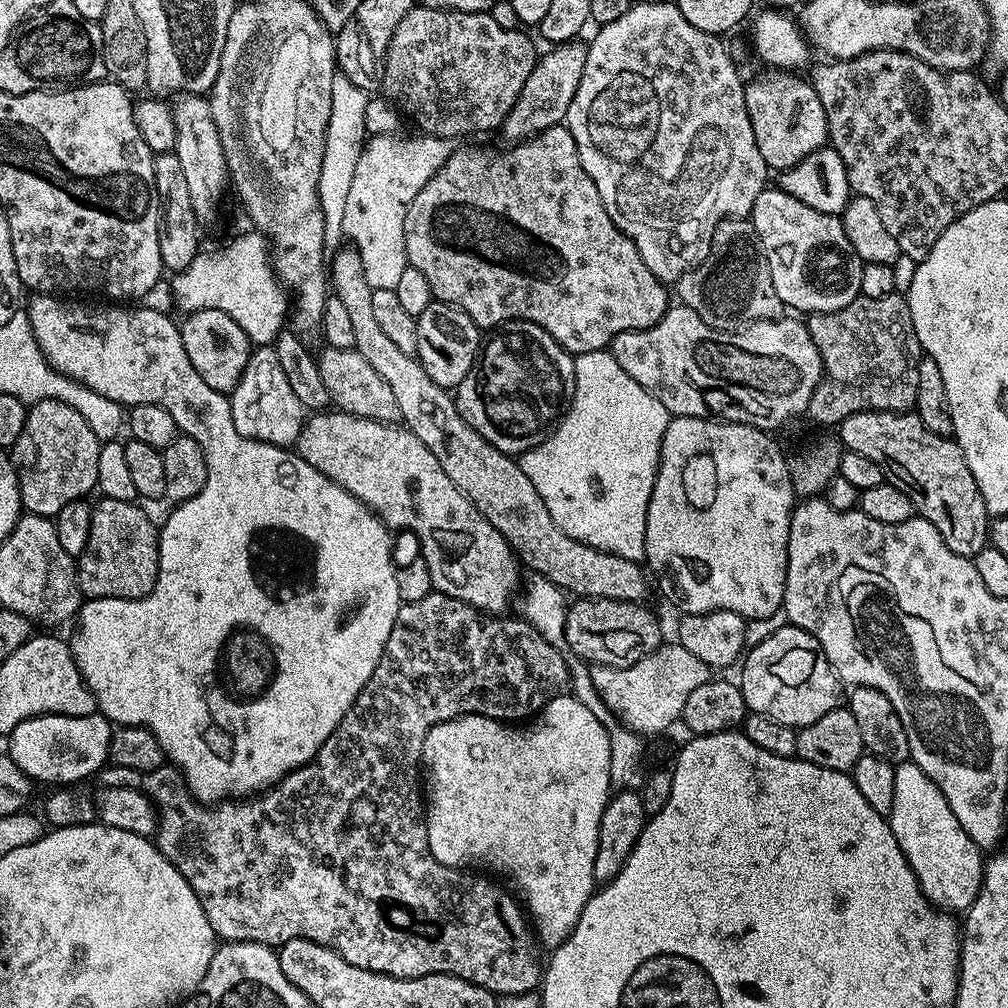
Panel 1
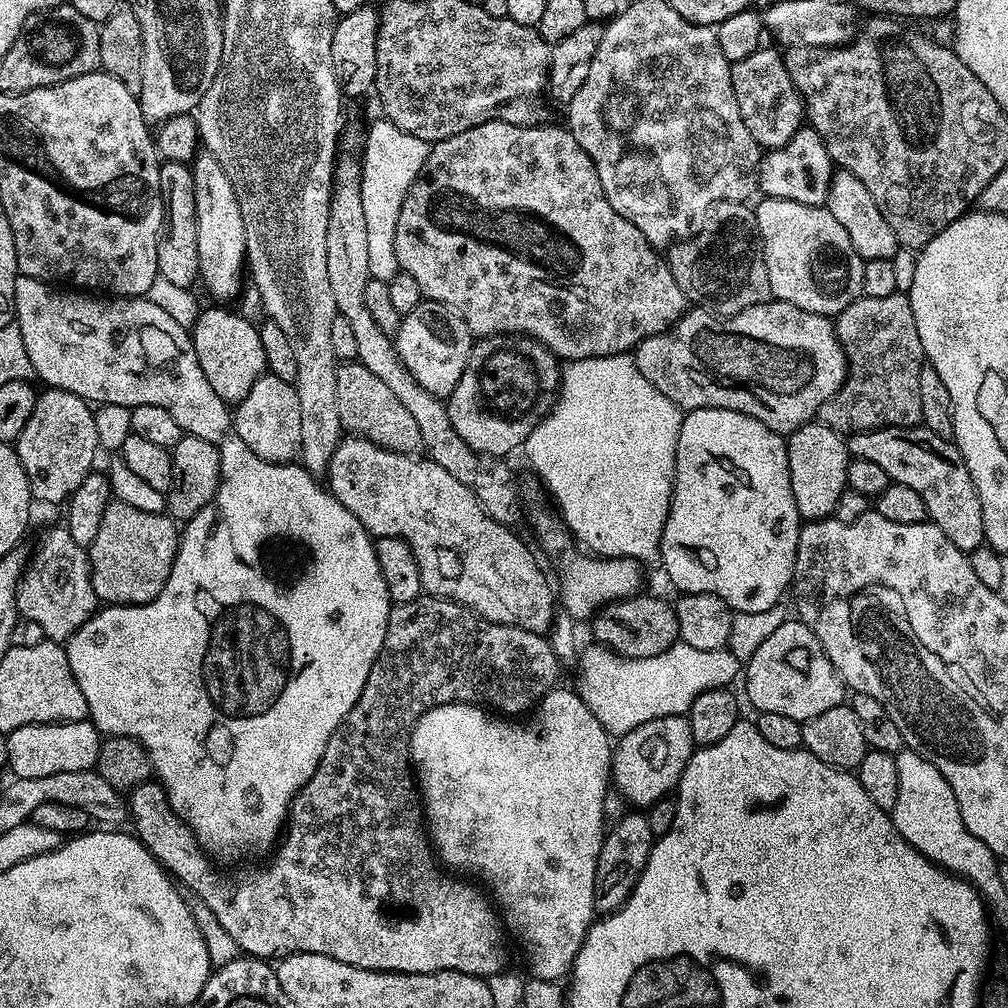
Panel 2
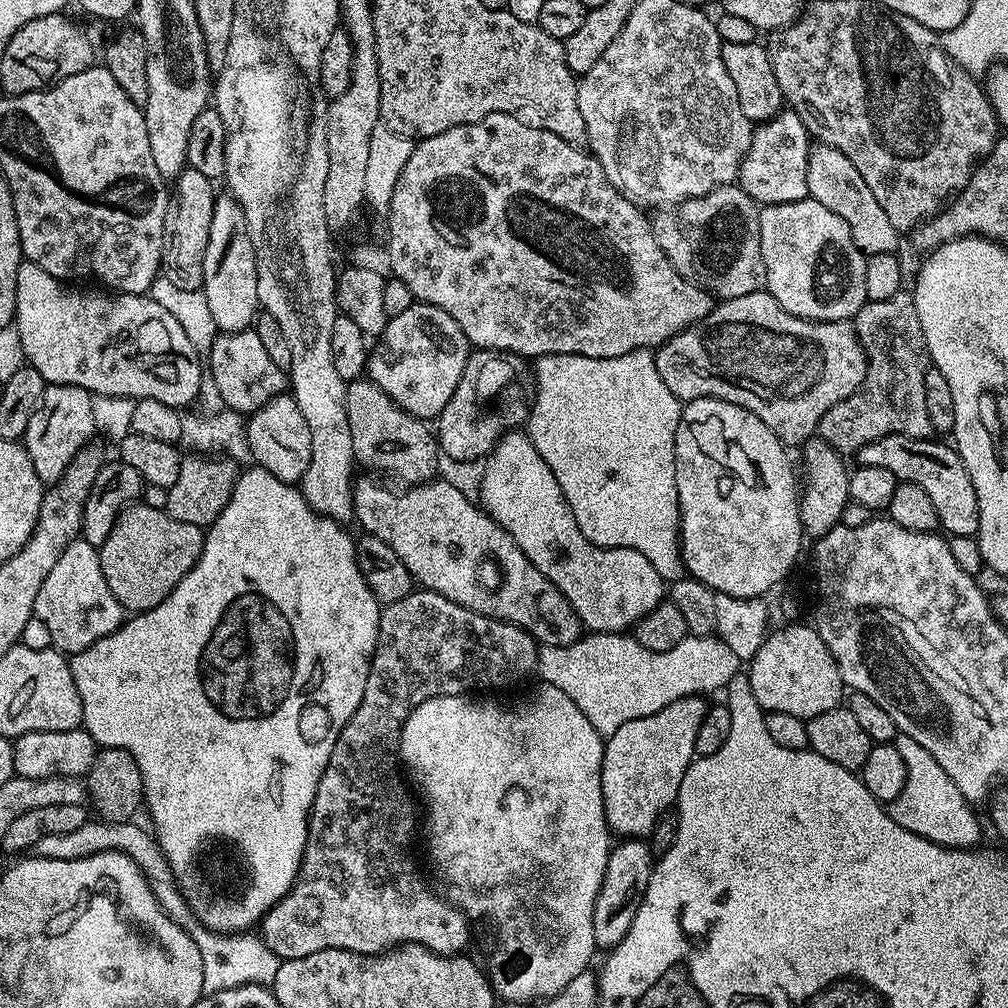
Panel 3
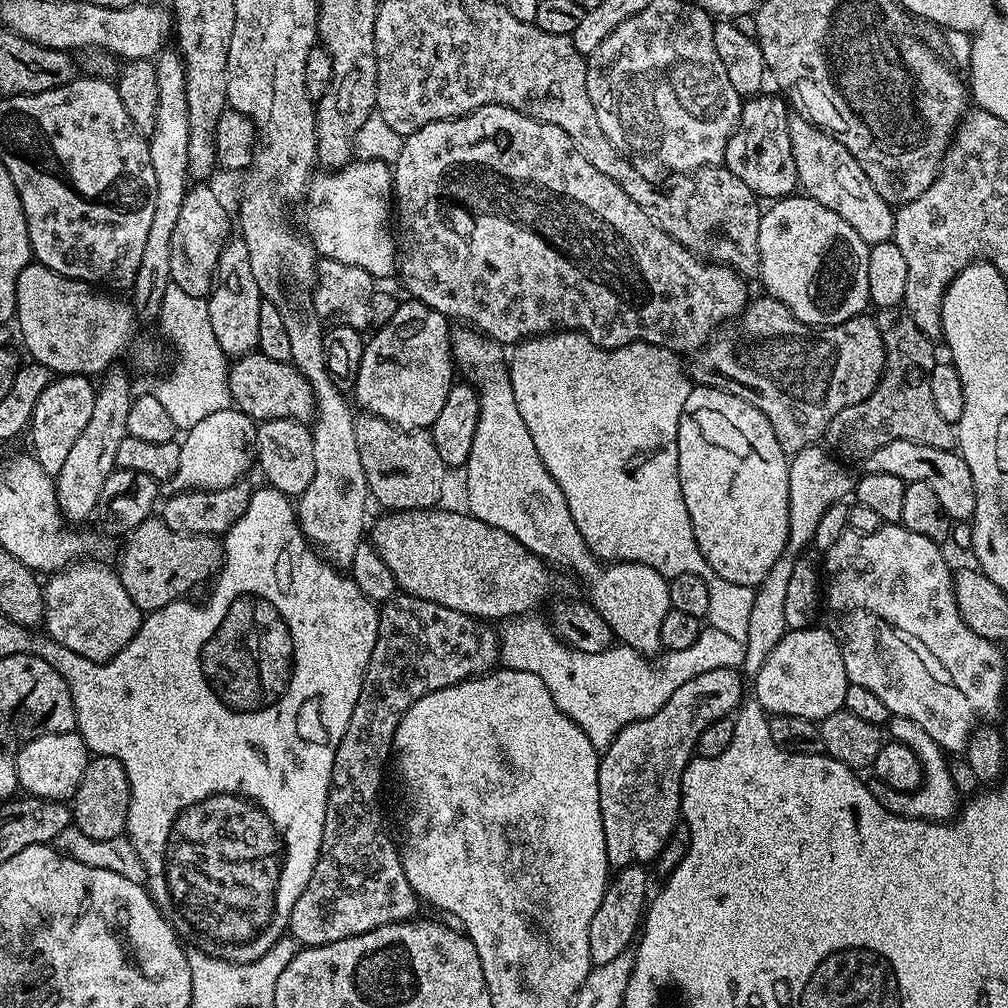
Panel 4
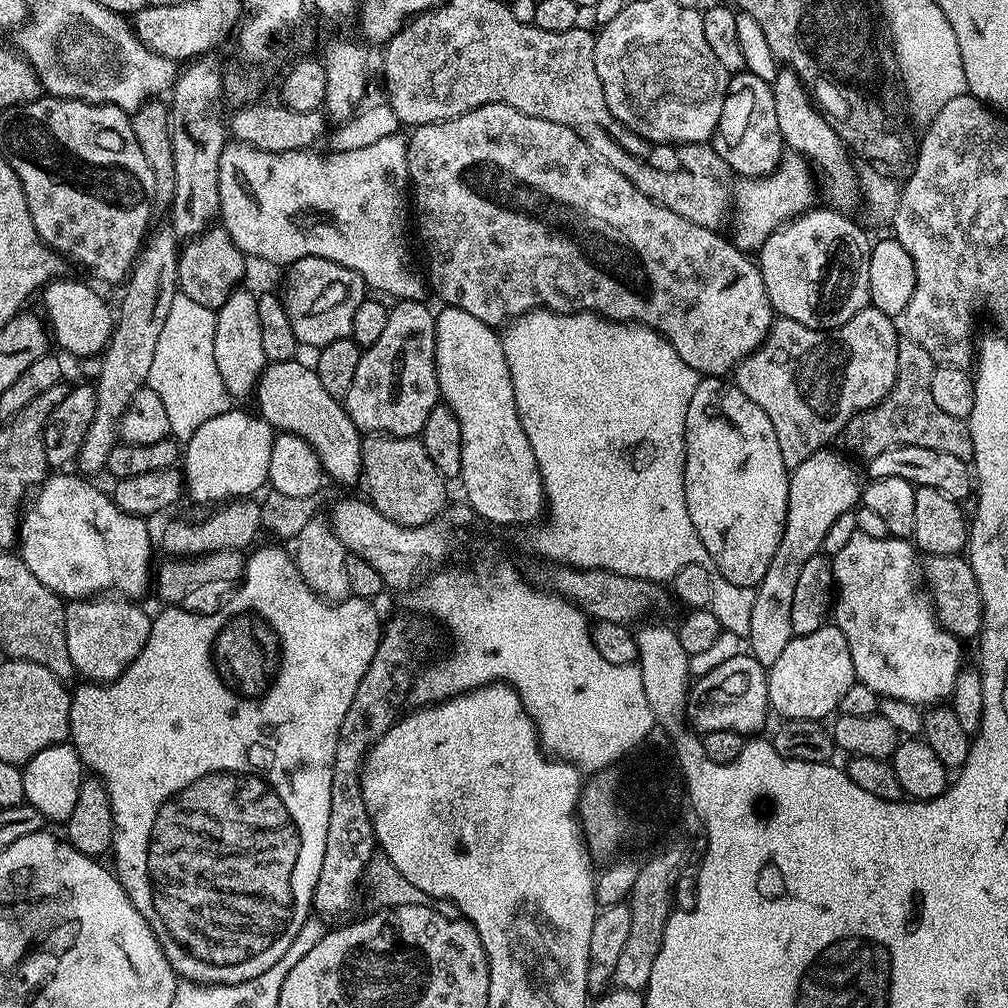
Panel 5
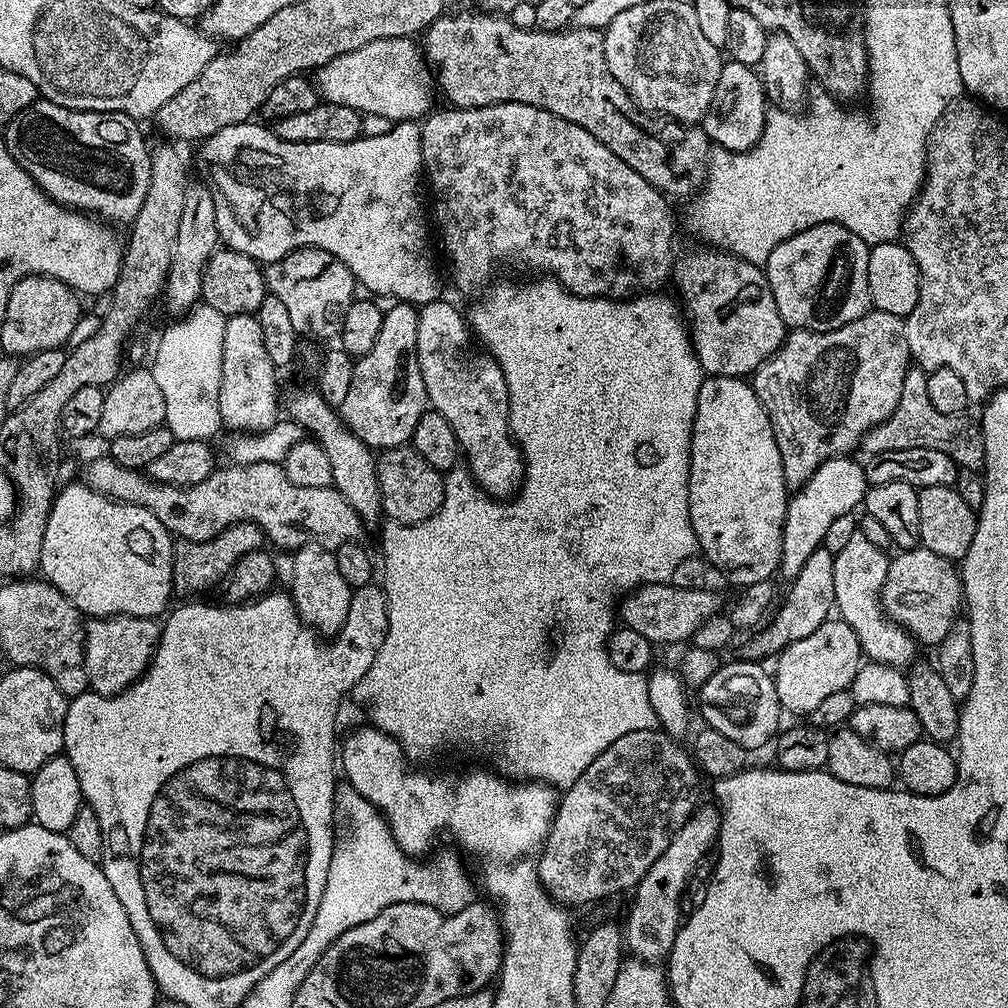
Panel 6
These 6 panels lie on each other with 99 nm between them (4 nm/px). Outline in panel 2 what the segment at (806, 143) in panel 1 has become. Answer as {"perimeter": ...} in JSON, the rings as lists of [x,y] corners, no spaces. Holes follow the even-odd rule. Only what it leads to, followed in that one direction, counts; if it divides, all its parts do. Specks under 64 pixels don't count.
{"perimeter":[[[761,46],[741,60],[731,61],[731,65],[738,114],[742,114],[746,130],[750,130],[750,138],[754,138],[754,142],[764,150],[786,146],[796,131],[805,127],[806,113],[804,100],[786,70],[783,55],[772,48]]]}

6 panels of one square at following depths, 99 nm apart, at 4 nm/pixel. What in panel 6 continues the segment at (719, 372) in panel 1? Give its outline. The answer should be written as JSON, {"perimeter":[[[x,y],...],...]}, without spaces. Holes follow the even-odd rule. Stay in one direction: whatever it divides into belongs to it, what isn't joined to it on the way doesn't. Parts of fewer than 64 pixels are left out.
{"perimeter":[[[869,310],[862,318],[829,332],[792,330],[785,335],[784,345],[752,373],[750,383],[768,411],[778,454],[782,454],[784,483],[789,489],[803,487],[828,459],[851,453],[848,451],[859,445],[865,432],[894,414],[909,367],[904,320],[894,314]]]}

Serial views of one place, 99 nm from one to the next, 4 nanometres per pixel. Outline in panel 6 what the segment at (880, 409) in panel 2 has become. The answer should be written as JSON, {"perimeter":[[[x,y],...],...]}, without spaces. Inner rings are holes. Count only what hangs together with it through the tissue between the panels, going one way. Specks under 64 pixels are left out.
{"perimeter":[[[919,366],[909,367],[906,382],[902,382],[902,398],[898,398],[898,406],[894,406],[894,414],[881,424],[865,432],[860,441],[859,451],[864,451],[865,457],[886,454],[890,450],[910,450],[925,448],[926,450],[942,450],[961,469],[983,469],[984,466],[984,436],[980,433],[980,425],[975,419],[967,420],[967,415],[942,414],[942,410],[930,402],[930,394],[926,394],[928,373]]]}

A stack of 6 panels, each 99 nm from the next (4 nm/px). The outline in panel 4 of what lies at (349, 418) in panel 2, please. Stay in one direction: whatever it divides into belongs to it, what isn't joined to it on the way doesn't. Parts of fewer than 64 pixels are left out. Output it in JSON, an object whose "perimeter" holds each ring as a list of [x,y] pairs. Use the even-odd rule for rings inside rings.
{"perimeter":[[[361,411],[356,416],[356,429],[354,438],[358,442],[358,458],[362,458],[362,470],[366,474],[368,495],[384,507],[384,510],[393,512],[419,512],[435,508],[441,503],[440,491],[444,488],[444,475],[446,469],[442,458],[438,455],[432,441],[432,433],[428,430],[408,432],[405,428],[394,426],[374,414]]]}

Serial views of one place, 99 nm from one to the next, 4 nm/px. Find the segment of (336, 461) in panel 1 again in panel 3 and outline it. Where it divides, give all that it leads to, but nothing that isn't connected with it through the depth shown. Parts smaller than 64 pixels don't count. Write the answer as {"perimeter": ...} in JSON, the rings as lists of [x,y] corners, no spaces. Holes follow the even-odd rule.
{"perimeter":[[[368,476],[361,480],[359,477],[352,486],[352,515],[355,523],[360,523],[367,535],[382,538],[382,542],[386,542],[386,546],[390,546],[390,550],[394,550],[394,554],[406,562],[406,570],[410,570],[413,581],[421,589],[442,594],[450,598],[450,602],[483,616],[492,616],[495,620],[518,626],[529,632],[541,645],[570,646],[580,639],[582,625],[574,606],[566,602],[566,594],[562,594],[562,590],[558,590],[558,586],[554,586],[554,582],[550,582],[550,578],[546,578],[546,574],[542,574],[542,570],[538,570],[538,566],[534,566],[530,558],[522,554],[518,542],[510,538],[508,531],[498,521],[493,520],[479,503],[471,504],[464,497],[462,489],[455,488],[448,480],[436,478],[426,484],[405,487],[404,493],[399,496],[394,489]],[[491,560],[500,569],[500,582],[494,591],[480,581],[480,567]]]}

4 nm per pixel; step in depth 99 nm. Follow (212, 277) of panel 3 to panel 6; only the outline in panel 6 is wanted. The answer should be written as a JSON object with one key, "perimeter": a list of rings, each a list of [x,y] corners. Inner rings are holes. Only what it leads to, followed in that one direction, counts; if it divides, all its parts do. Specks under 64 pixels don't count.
{"perimeter":[[[255,315],[229,316],[224,321],[222,334],[222,382],[220,383],[220,419],[230,429],[243,433],[261,432],[271,427],[278,419],[276,413],[276,376],[278,370],[270,362],[270,354],[266,354],[266,346],[262,343],[262,326],[258,326]]]}

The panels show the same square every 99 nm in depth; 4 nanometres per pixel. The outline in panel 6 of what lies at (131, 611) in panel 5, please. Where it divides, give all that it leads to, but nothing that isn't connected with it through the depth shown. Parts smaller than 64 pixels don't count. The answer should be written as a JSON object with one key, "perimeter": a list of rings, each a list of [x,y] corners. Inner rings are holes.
{"perimeter":[[[98,616],[89,619],[84,625],[84,669],[88,675],[88,686],[91,691],[97,692],[99,696],[117,696],[120,692],[125,692],[127,688],[143,676],[144,671],[148,669],[148,664],[156,652],[156,644],[160,641],[161,625],[151,616]]]}

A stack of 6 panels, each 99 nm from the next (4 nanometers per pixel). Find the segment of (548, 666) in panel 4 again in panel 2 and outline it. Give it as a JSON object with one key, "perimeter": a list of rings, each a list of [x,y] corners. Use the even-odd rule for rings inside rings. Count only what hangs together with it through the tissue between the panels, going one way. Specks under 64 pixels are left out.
{"perimeter":[[[677,642],[662,654],[654,654],[654,658],[630,658],[620,656],[612,648],[605,648],[603,644],[589,643],[589,648],[580,656],[576,664],[576,684],[574,691],[580,695],[582,702],[590,706],[590,714],[602,722],[609,737],[619,738],[634,730],[635,727],[651,719],[666,718],[667,715],[683,716],[698,698],[698,694],[706,694],[706,690],[727,688],[736,675],[742,672],[741,661],[734,658],[734,654],[727,648],[718,650],[694,650],[694,646],[686,646]]]}

